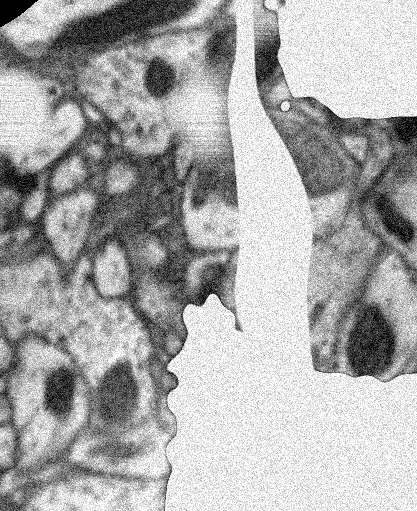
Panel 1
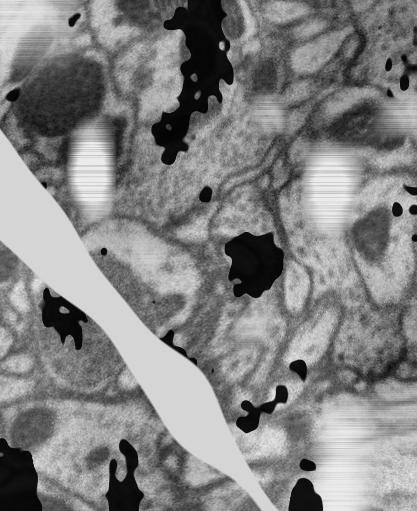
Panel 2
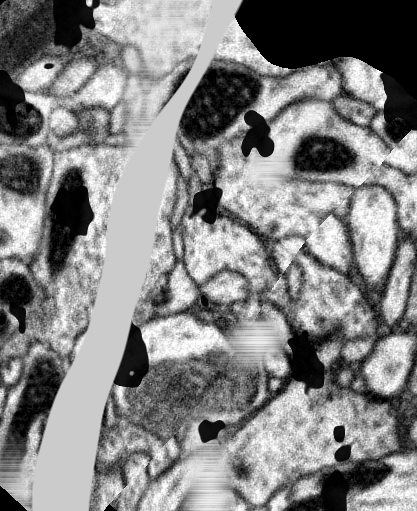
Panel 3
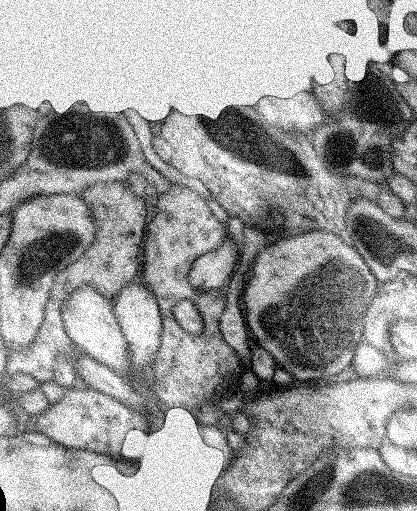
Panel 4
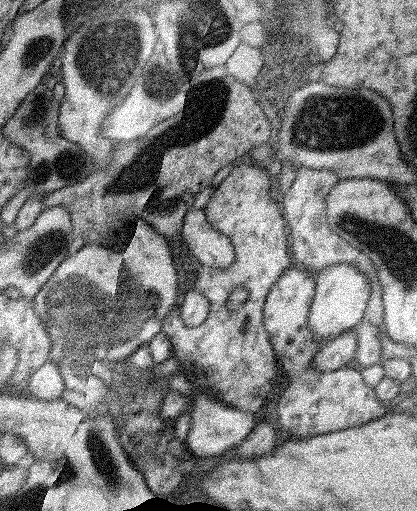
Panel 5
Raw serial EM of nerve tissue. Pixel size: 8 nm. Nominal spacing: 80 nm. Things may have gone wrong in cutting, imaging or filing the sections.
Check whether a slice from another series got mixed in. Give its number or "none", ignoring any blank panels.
none

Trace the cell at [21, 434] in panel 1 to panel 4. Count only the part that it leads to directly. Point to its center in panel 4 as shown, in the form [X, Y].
[48, 233]

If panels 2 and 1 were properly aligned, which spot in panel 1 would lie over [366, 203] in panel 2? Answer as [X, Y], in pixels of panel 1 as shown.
[77, 398]

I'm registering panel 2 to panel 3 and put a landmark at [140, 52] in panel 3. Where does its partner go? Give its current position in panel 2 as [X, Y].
[361, 48]

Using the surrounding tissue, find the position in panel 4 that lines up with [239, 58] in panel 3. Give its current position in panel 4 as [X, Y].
[31, 129]

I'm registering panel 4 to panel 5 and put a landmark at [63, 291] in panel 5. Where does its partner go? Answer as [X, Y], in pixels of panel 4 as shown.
[347, 273]

